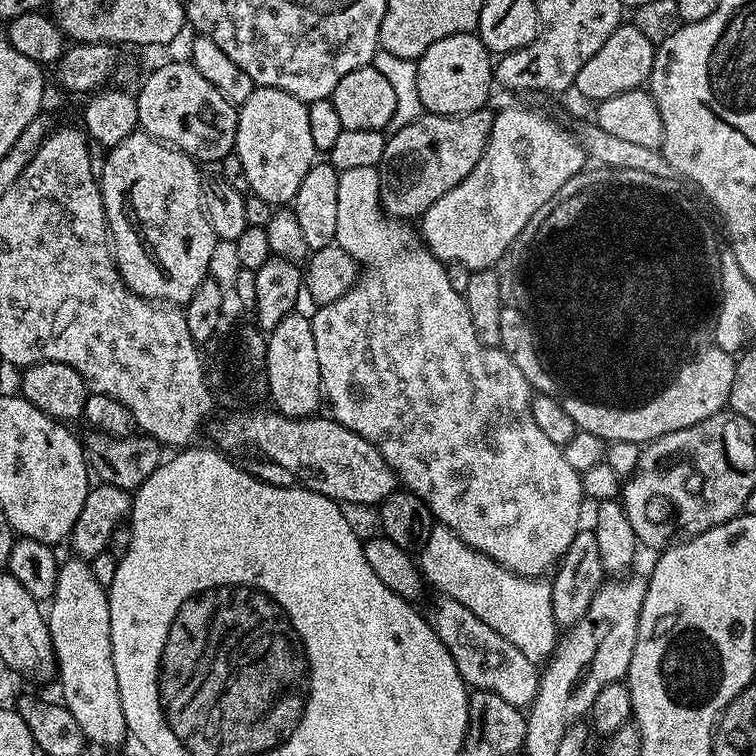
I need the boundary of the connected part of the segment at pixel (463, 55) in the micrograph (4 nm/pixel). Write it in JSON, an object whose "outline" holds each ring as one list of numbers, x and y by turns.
{"outline":[[463,32,450,38,442,38,442,42,434,42,430,50,422,53,416,61,418,74,418,98,422,98,422,109,434,116,461,116,485,107,489,102,488,95,494,89,494,60,479,35]]}

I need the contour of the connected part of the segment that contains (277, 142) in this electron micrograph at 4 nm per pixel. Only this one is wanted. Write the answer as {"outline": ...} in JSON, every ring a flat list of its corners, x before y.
{"outline":[[253,87,250,98,239,105,236,113,236,146,234,154,246,170,251,195,271,206,288,206,306,178,306,170,317,163,318,153,310,135,310,114,303,100,277,88]]}

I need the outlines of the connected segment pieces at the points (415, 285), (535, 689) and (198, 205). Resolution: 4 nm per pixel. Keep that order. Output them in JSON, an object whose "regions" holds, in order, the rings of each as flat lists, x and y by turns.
{"regions":[[[362,166,359,170,346,170,345,172,340,173,340,177,338,178,338,230,336,231,336,243,339,244,342,250,346,250,346,254,350,254,350,258,356,260,360,269,356,277,356,284,349,292,342,294,342,298,338,298,338,302,319,305,319,307,315,309,316,313,311,313,310,316,312,329,314,330,314,347,318,350,318,370,320,371,322,396,326,401,326,404,329,404,329,406,332,407,332,412,330,411,331,419,336,420,342,426,346,426,346,430,354,430,354,434,358,434,362,438,366,438,370,441,370,443,380,451,382,458,386,458,386,462,389,466,396,471,399,483,403,485,407,491,413,492,418,498,422,498,422,502,426,502,426,506,431,510,433,517,435,517,443,527,448,528,454,534,458,534,458,538,462,538,462,542,466,542,466,546,470,546,474,550,486,554,486,558,498,562,503,568,510,570,519,576,540,578,545,574,551,573,553,569,559,565,561,557,566,554,570,542,574,541,575,535,582,529,580,515,584,512,586,497,584,495,584,487,580,481,581,473,576,472,574,466,569,466,569,464,567,464,563,447,554,442,550,442,550,438,546,438,546,433,538,427,538,422,534,422,534,414,532,413,534,389,532,385,529,384,528,379,522,374,522,370,518,370,518,366,514,366,514,362,506,353,504,353,503,348,491,348,482,342,482,338,478,338,478,334,474,330,474,322,470,322,470,310,466,306,462,293,458,290,454,290,454,286,450,286,448,268,445,267,442,261,439,260,430,249,424,247,417,229,413,227,411,223,397,222,395,219,390,218,388,213,385,212,384,208,380,205,380,185,378,183,377,169]],[[441,595,439,599,440,608,434,609,430,614,427,613,426,619,434,630,434,634,438,634,442,646,446,646,450,650,450,658,454,658,454,666,458,666,458,674,462,674,469,689,498,694,498,698,506,698,506,702,510,702,515,708,521,710,531,706,540,692,541,669,538,667,537,661,526,658,523,648,506,642,506,638,502,638,502,634,498,634,498,630,494,630,491,624,482,622,482,618,478,618,478,614,466,610,466,606,462,606,462,602,445,595]],[[143,130,122,138,118,146,107,149,104,169,98,172,100,193,108,219,110,243,114,253,116,269,124,284,140,296,153,302,167,302,173,306,183,306,198,290,200,283,209,279,208,267,216,252,218,241,210,222,204,213,202,195,202,175,197,161,172,145,156,140]]]}

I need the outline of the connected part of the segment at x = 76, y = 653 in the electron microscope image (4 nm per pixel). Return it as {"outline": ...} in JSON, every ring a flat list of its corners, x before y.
{"outline":[[64,560,59,568,55,593,46,612,48,633,55,651,61,701,81,727,85,741,100,748,116,748,130,733,122,714,118,676,114,674,110,642,110,610,107,589,98,584,87,561]]}

